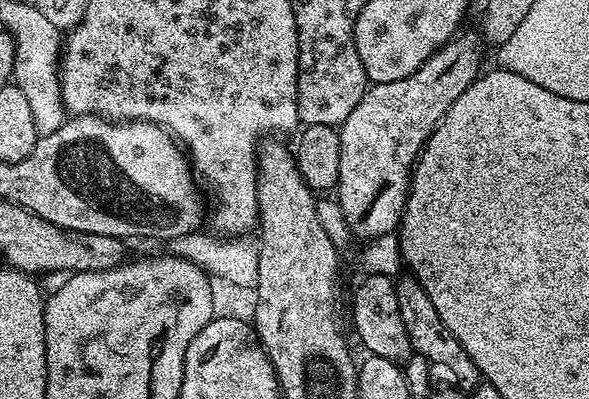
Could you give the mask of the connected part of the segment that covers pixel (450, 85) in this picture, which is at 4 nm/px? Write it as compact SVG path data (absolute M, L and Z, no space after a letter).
M458 33L450 42L440 46L422 66L411 72L411 76L403 76L403 80L372 83L366 89L363 100L355 104L351 116L347 116L347 120L341 123L341 155L335 199L345 217L348 233L353 238L378 239L382 234L392 234L400 227L405 217L409 184L413 168L417 165L417 157L443 120L447 108L451 108L451 104L455 104L455 100L459 100L459 96L467 92L469 85L482 73L482 39L478 35L477 39L475 35L465 33Z

